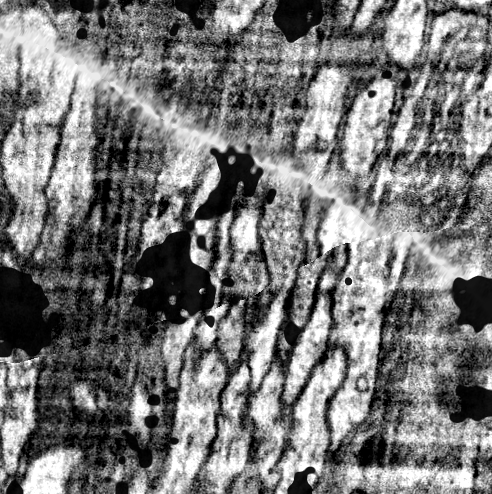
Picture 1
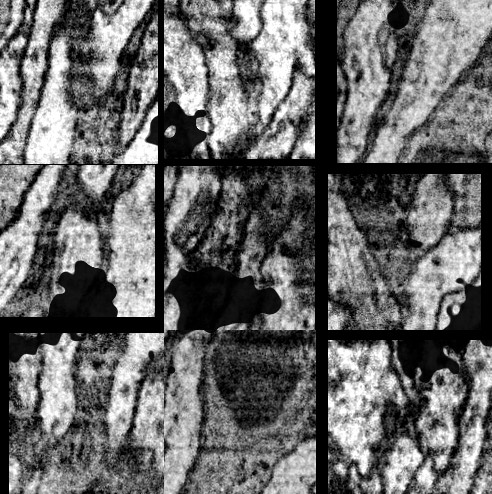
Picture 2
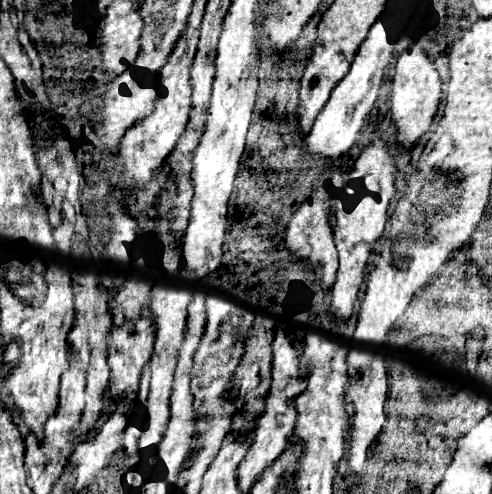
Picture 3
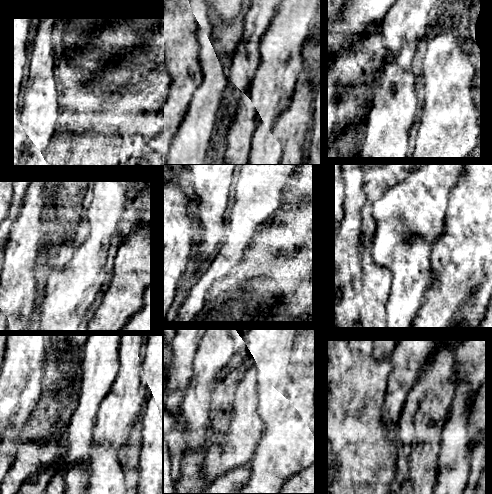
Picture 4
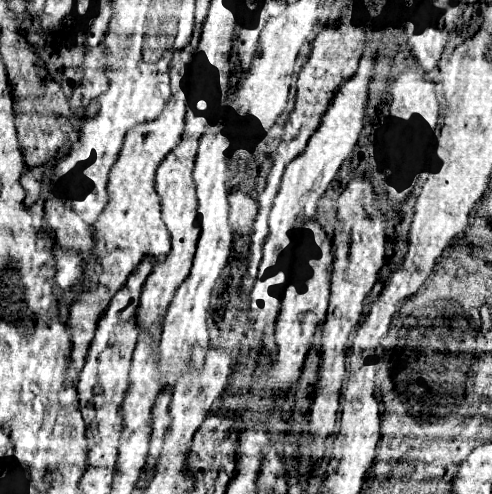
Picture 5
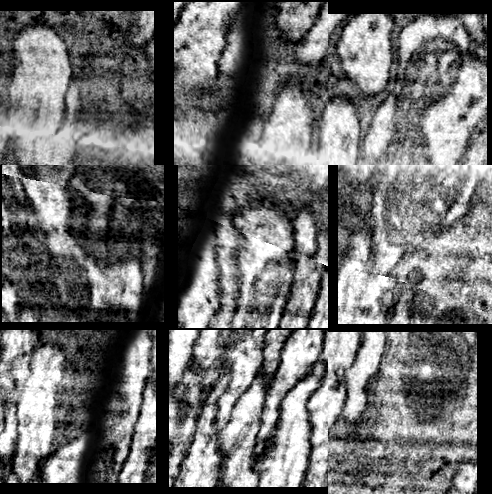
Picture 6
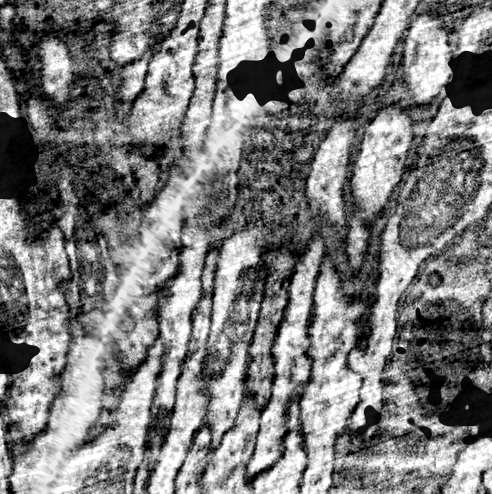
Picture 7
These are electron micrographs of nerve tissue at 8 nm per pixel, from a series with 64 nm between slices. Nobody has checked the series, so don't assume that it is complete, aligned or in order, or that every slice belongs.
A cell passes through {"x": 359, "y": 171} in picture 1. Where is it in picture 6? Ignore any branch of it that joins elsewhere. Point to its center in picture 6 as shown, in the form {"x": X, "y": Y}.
{"x": 334, "y": 142}

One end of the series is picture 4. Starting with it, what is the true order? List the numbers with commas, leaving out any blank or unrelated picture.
4, 5, 2, 3, 7, 6, 1

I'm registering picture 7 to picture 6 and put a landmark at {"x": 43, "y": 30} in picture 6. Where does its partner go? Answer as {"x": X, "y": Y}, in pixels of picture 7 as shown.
{"x": 51, "y": 29}

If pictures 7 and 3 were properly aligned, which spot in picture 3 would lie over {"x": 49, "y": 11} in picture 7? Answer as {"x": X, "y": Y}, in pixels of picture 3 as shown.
{"x": 53, "y": 7}

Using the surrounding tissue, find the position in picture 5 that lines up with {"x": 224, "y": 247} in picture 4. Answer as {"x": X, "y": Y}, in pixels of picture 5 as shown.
{"x": 410, "y": 266}

